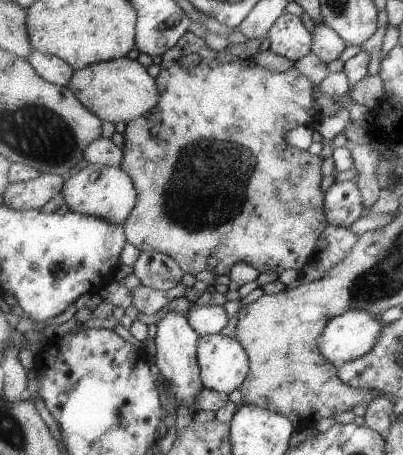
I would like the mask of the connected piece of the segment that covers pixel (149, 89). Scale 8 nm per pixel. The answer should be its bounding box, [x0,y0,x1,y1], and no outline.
[70,56,160,125]

